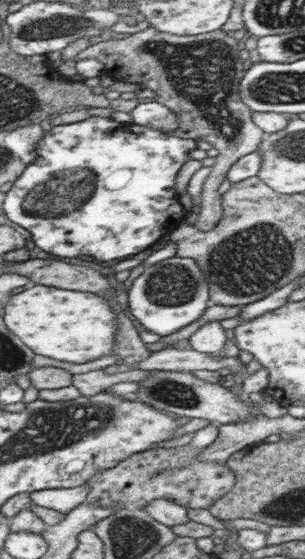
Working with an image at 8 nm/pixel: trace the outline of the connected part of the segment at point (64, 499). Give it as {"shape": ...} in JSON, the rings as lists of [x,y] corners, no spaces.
{"shape":[[[88,483],[74,488],[44,488],[30,493],[30,503],[66,514],[84,501],[88,494]]]}

